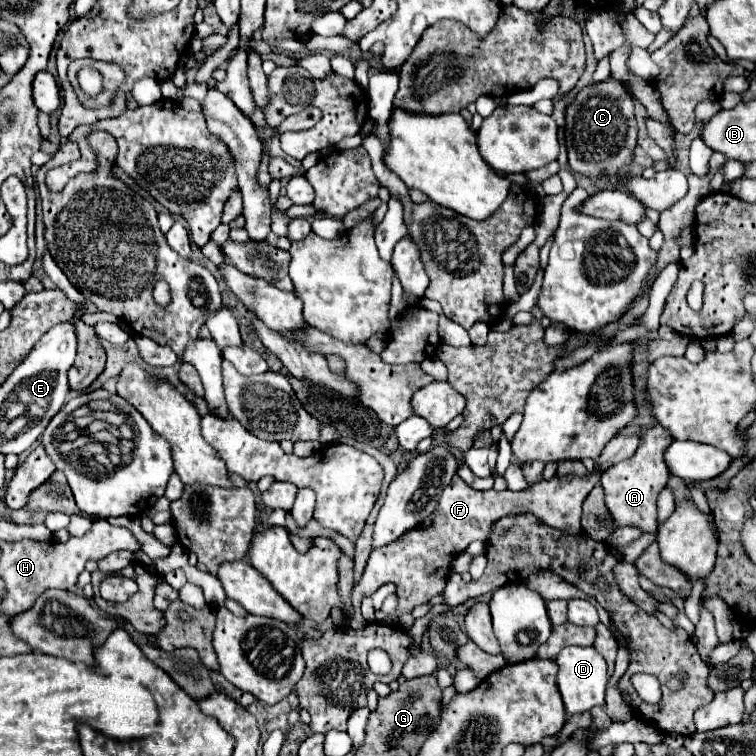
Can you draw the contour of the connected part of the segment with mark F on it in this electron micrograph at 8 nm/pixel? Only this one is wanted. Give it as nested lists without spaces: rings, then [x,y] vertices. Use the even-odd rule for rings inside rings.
[[[596,466],[592,474],[554,476],[552,480],[540,480],[522,492],[510,492],[510,490],[478,492],[478,490],[472,490],[460,476],[454,476],[452,482],[442,492],[436,510],[432,512],[430,518],[426,518],[426,522],[422,522],[422,526],[404,534],[398,542],[386,548],[372,550],[366,570],[350,594],[350,604],[352,604],[352,614],[348,622],[350,628],[359,629],[367,624],[360,612],[362,598],[372,596],[384,584],[394,584],[396,596],[398,596],[398,608],[394,614],[388,616],[388,614],[378,612],[378,622],[384,622],[384,624],[396,624],[402,614],[412,612],[418,604],[428,602],[436,594],[442,594],[446,586],[446,578],[452,572],[454,558],[462,554],[470,542],[474,540],[486,542],[494,522],[498,522],[500,518],[508,514],[528,512],[544,520],[552,528],[566,530],[570,534],[580,534],[582,532],[580,528],[582,502],[586,494],[600,482],[600,476],[602,472]]]

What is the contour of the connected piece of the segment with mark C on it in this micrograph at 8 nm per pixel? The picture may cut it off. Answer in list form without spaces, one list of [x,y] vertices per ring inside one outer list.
[[[616,80],[588,84],[566,108],[566,146],[570,168],[574,172],[590,178],[600,178],[602,174],[618,178],[620,168],[634,158],[636,138],[638,126],[634,118],[634,100]]]

